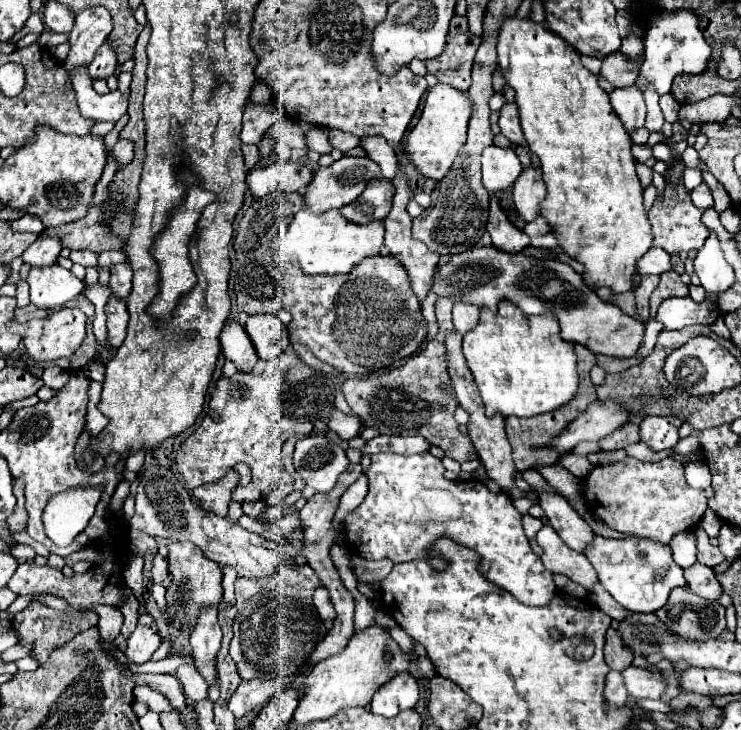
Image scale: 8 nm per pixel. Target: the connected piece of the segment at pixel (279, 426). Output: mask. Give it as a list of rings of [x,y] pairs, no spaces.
[[[236,372],[234,376],[222,376],[216,382],[202,424],[194,430],[194,434],[186,438],[176,454],[178,470],[182,472],[190,490],[202,484],[220,482],[236,462],[250,466],[252,482],[248,486],[236,486],[232,490],[234,502],[242,504],[264,500],[274,490],[274,486],[282,482],[282,446],[288,436],[314,428],[311,421],[303,418],[285,419],[280,403],[283,383],[282,372],[277,373],[276,377],[270,374]]]

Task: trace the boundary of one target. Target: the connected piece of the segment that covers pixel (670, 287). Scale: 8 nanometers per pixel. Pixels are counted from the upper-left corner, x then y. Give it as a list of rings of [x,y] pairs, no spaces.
[[[670,270],[662,274],[662,280],[658,284],[658,288],[654,290],[652,298],[650,298],[650,316],[656,316],[656,310],[660,306],[662,300],[670,298],[670,296],[688,296],[688,286],[680,280],[680,274]]]

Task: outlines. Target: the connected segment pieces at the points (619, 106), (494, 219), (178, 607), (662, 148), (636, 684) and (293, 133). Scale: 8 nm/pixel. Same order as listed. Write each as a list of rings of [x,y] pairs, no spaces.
[[[634,86],[614,88],[614,92],[610,94],[610,102],[612,102],[612,108],[620,116],[620,120],[624,122],[628,132],[644,126],[646,104],[644,104],[644,98],[642,98],[640,90],[636,90]]]
[[[496,196],[490,198],[490,218],[486,228],[488,228],[488,234],[492,236],[492,244],[498,250],[522,252],[530,244],[530,238],[506,218],[506,214],[500,208],[500,200]]]
[[[174,542],[168,546],[170,550],[170,572],[172,586],[166,592],[168,600],[168,616],[180,632],[190,634],[196,624],[196,616],[202,606],[218,606],[222,600],[222,570],[210,558],[202,554],[202,550],[192,542]]]
[[[656,144],[652,146],[652,154],[657,160],[664,161],[669,167],[676,161],[681,161],[681,157],[673,155],[670,147],[666,144]]]
[[[630,666],[622,672],[622,678],[626,682],[628,694],[634,698],[658,700],[666,690],[666,678],[662,676],[662,672],[652,672],[648,668]]]
[[[282,120],[282,122],[274,124],[268,132],[274,136],[276,142],[288,144],[290,148],[306,148],[306,142],[302,142],[302,128],[294,122]]]

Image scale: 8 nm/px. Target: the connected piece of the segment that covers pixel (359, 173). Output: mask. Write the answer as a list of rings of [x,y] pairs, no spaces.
[[[342,156],[338,162],[326,166],[326,168],[318,168],[314,172],[314,178],[312,182],[304,188],[302,192],[302,198],[304,198],[304,204],[308,206],[310,212],[314,214],[322,214],[322,212],[328,212],[332,208],[342,208],[350,202],[354,202],[362,190],[366,188],[366,182],[370,178],[382,178],[380,174],[380,168],[378,164],[374,164],[372,160],[368,160],[366,156],[360,156],[360,158],[354,158],[354,156]]]

